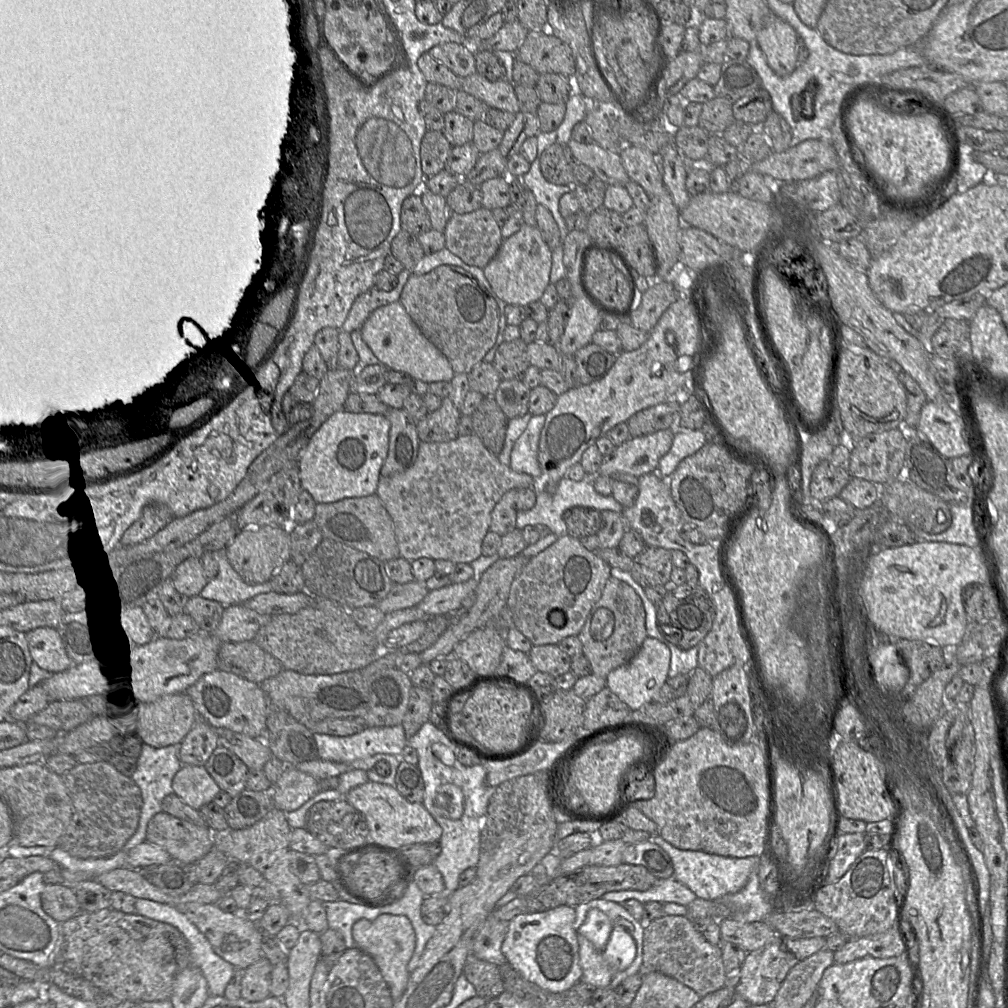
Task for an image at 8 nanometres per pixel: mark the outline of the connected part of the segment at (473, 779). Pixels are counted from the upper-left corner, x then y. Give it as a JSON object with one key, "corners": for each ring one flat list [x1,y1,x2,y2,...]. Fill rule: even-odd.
{"corners":[[430,721,421,726,418,732,407,741,407,745,414,748,418,753,417,765,421,771,425,788,422,804,442,828,442,835,439,840,441,852,435,858,433,864,443,877,446,893,451,894,459,888,458,879,460,874,468,868,477,866,483,822,489,800,496,787,487,784,487,771,481,761,473,766,461,764,458,760,458,748,450,743,443,731]]}

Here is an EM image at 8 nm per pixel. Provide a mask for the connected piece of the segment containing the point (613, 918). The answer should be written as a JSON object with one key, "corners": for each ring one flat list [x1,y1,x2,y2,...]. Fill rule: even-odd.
{"corners":[[602,898,575,906,575,912,576,918,573,928,579,944,581,981,599,988,616,989,625,978,644,971,643,935,645,922,637,921,621,904],[615,924,623,926,632,935,637,946,637,953,633,962,624,970,615,970,606,964,601,951,606,946]]}

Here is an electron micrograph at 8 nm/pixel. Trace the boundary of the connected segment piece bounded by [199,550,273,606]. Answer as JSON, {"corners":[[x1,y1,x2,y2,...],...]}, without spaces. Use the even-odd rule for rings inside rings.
{"corners":[[226,550,215,552,218,563,218,574,210,579,200,592,200,596,206,599,215,600,222,605,243,604,252,597,273,591,270,581,249,584,239,575,230,564]]}

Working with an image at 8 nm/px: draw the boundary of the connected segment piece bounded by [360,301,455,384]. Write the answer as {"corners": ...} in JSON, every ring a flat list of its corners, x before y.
{"corners":[[401,302,377,308,360,329,362,338,379,363,388,369,409,374,425,383,450,382,454,371,443,353,430,342,410,317]]}

